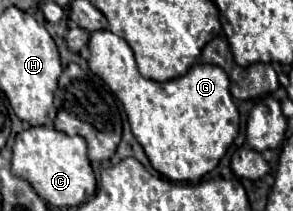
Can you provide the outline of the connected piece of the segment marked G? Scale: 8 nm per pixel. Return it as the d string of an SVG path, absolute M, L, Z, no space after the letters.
M93 31L89 39L89 69L101 77L109 86L111 92L123 103L123 109L129 117L131 131L135 139L145 149L153 169L157 169L161 175L165 175L171 181L199 181L205 173L213 171L219 163L219 159L225 155L227 147L233 143L239 131L239 111L231 99L229 93L229 77L227 73L217 65L197 63L193 65L185 75L159 83L141 77L137 71L137 63L133 57L131 47L125 39L111 31Z

